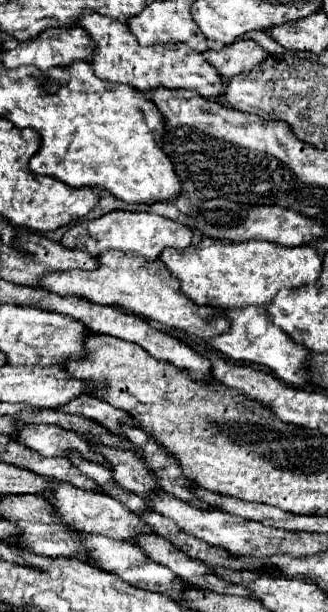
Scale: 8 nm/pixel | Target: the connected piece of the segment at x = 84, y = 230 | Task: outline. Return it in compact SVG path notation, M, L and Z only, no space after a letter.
M113 210L97 220L83 220L75 226L71 226L65 236L61 238L61 244L67 248L83 250L93 256L103 254L105 250L125 250L125 252L137 252L149 260L155 260L161 256L161 252L169 246L173 248L187 248L191 246L193 230L185 224L167 220L163 216L151 214L151 212L125 212L125 210Z

